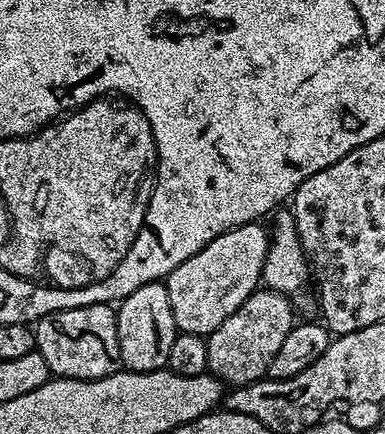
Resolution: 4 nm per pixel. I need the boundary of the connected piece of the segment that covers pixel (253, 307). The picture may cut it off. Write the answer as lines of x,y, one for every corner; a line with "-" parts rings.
256,289
221,325
209,336
206,336
209,349
207,371
231,387
245,387
264,378
273,365
273,356
281,349
285,337
289,337
292,327
297,322
292,300
279,291

